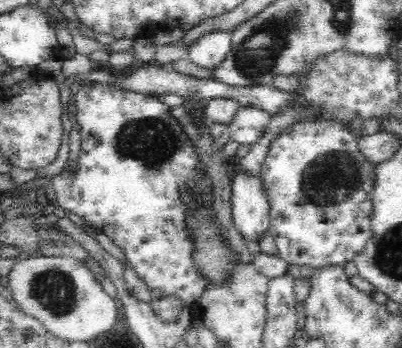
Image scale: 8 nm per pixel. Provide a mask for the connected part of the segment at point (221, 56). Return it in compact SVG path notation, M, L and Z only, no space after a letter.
M215 31L205 35L201 41L197 41L186 57L197 67L205 67L215 72L217 67L225 61L227 53L231 51L232 33L228 31Z

